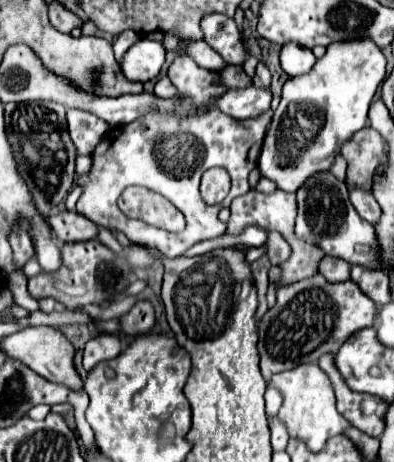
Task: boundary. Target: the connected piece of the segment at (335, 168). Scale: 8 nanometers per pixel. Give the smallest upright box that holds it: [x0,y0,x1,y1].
[330,154,346,182]

